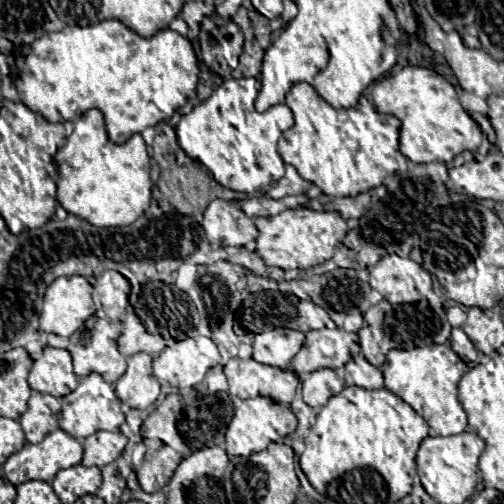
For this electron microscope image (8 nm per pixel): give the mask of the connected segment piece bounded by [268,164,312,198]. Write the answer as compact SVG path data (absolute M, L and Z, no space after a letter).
M288 164L286 166L286 174L280 180L272 182L268 194L272 198L282 198L282 196L290 196L290 194L306 194L310 188L312 188L312 182L300 178L296 168Z

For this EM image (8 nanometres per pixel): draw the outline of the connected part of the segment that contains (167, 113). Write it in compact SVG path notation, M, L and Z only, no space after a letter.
M104 20L104 22L98 22L98 24L94 24L94 26L86 26L86 28L80 28L80 26L66 26L62 32L50 32L50 34L38 38L38 40L36 40L34 44L30 44L30 46L20 46L20 48L16 50L16 54L14 54L14 58L16 58L16 76L14 76L14 84L16 84L18 92L20 92L20 100L22 100L32 112L40 112L40 114L42 114L46 120L50 120L50 122L66 122L66 120L76 120L84 110L98 108L98 110L102 110L102 114L104 114L104 118L106 118L108 136L110 136L110 140L116 142L116 144L126 142L132 134L138 134L138 132L142 132L142 130L148 128L148 126L156 126L156 124L162 122L162 120L170 120L170 116L172 116L178 108L182 108L188 98L194 98L194 96L196 96L196 84L198 84L198 72L200 72L200 70L198 70L198 58L196 58L194 48L192 48L192 44L190 44L188 38L180 36L178 32L174 32L174 30L170 30L170 28L160 30L160 32L154 34L152 38L142 38L142 36L138 36L134 30L130 30L128 26L124 26L120 20Z

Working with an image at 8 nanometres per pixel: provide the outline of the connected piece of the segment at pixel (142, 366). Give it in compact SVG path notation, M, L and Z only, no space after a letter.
M144 352L130 356L126 374L116 382L116 396L130 408L148 408L158 394L160 384L152 374L152 356Z

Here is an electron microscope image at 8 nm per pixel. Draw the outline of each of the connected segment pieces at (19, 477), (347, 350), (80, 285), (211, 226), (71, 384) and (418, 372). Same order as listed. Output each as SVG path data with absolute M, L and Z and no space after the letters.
M56 428L52 430L42 442L38 444L24 444L22 450L14 452L6 462L4 462L4 476L6 480L10 480L14 486L30 480L44 480L44 482L52 482L56 472L62 468L70 468L80 464L82 460L82 444L80 440L72 438L70 434L66 434L64 430Z
M322 328L312 330L306 334L306 342L300 352L292 360L292 370L300 372L314 372L320 368L340 368L348 360L360 352L357 334L336 329Z
M84 276L56 278L44 296L40 328L58 336L72 336L94 314L92 286Z
M212 200L204 212L204 232L210 244L246 246L258 236L254 220L248 218L236 202Z
M50 346L44 348L42 358L38 358L30 370L28 384L32 390L56 398L70 394L78 386L78 376L72 372L70 352Z
M434 344L414 350L390 350L382 364L384 386L408 402L430 426L434 436L452 436L466 430L466 412L458 402L458 380L468 366L448 344Z

